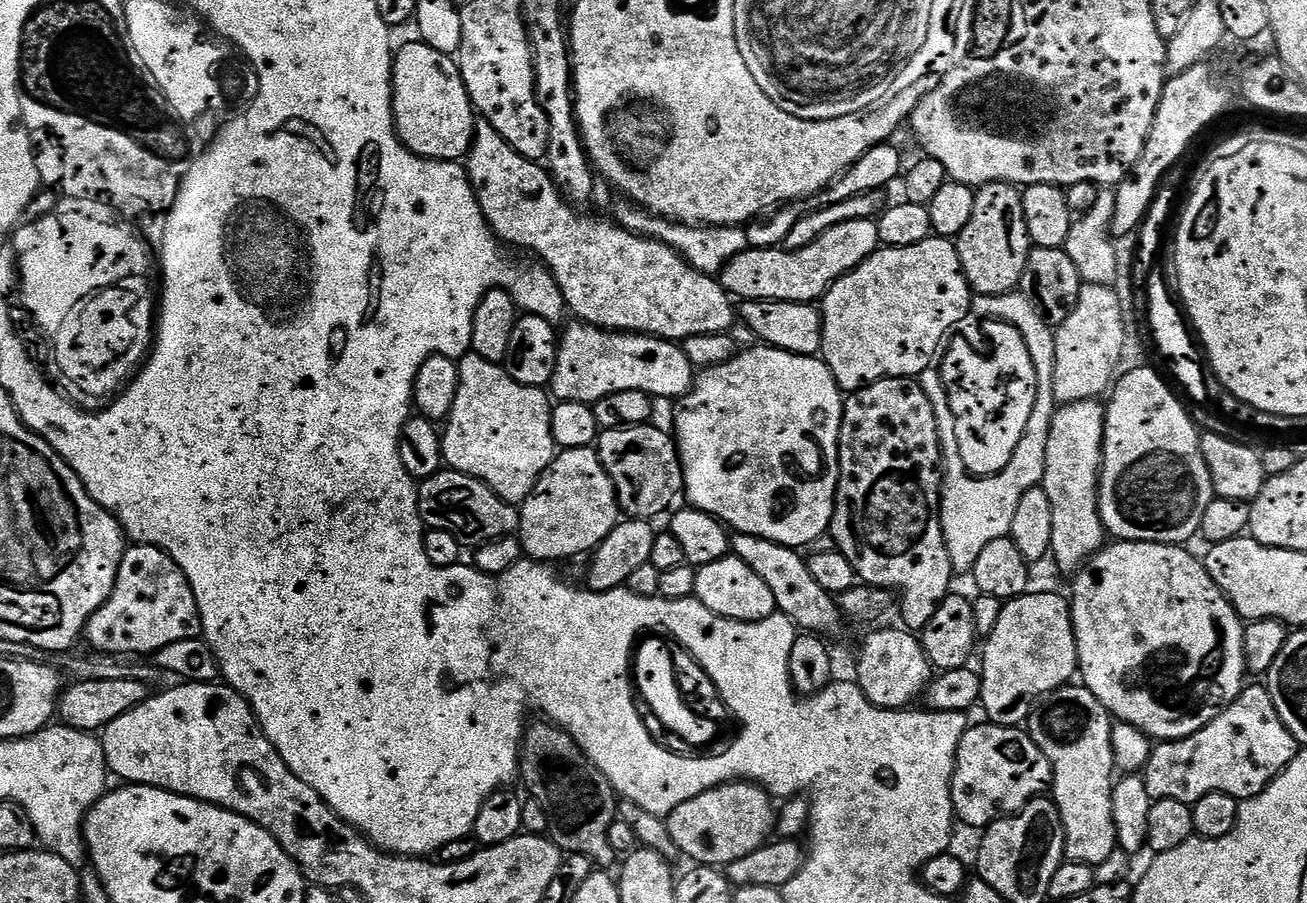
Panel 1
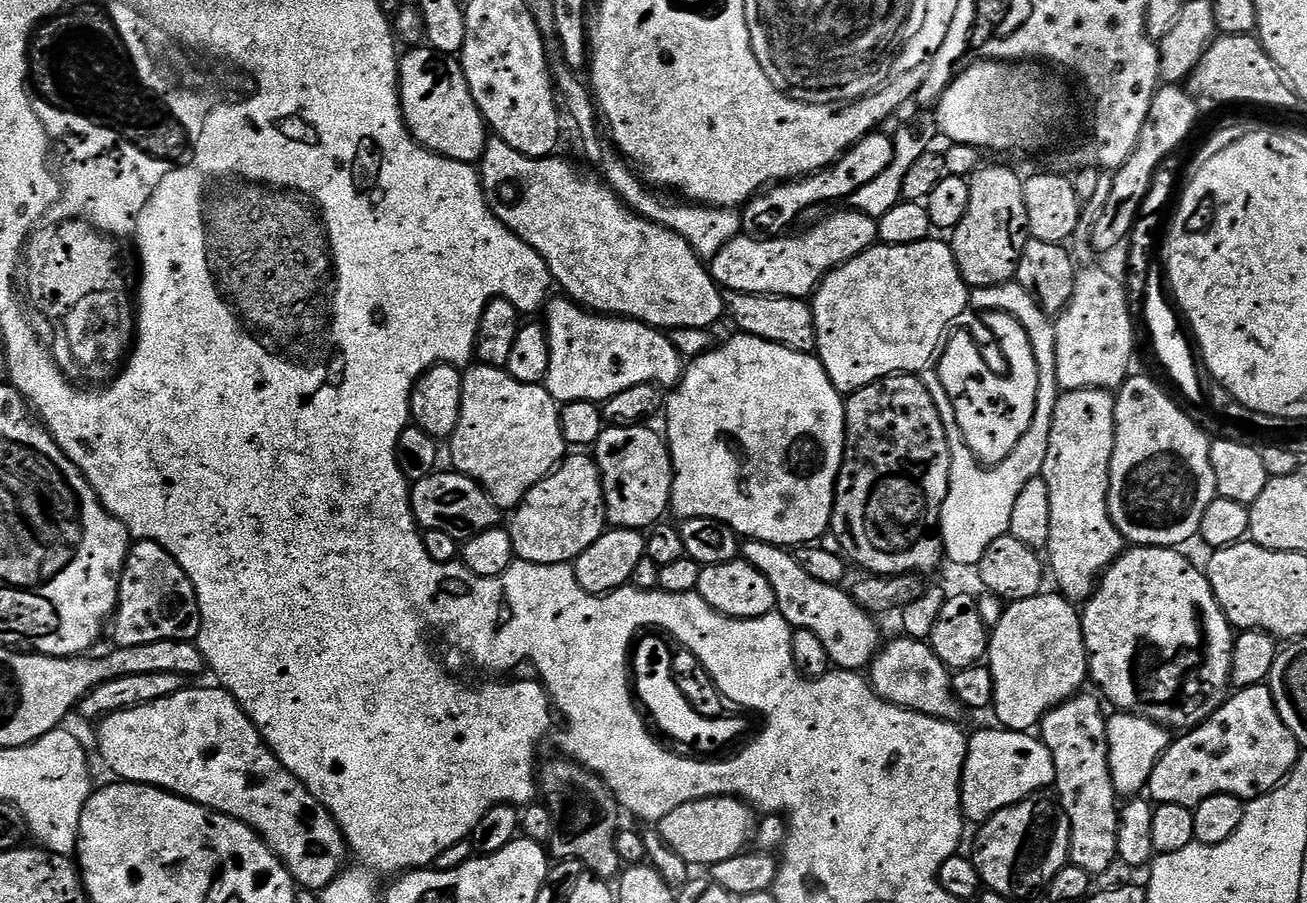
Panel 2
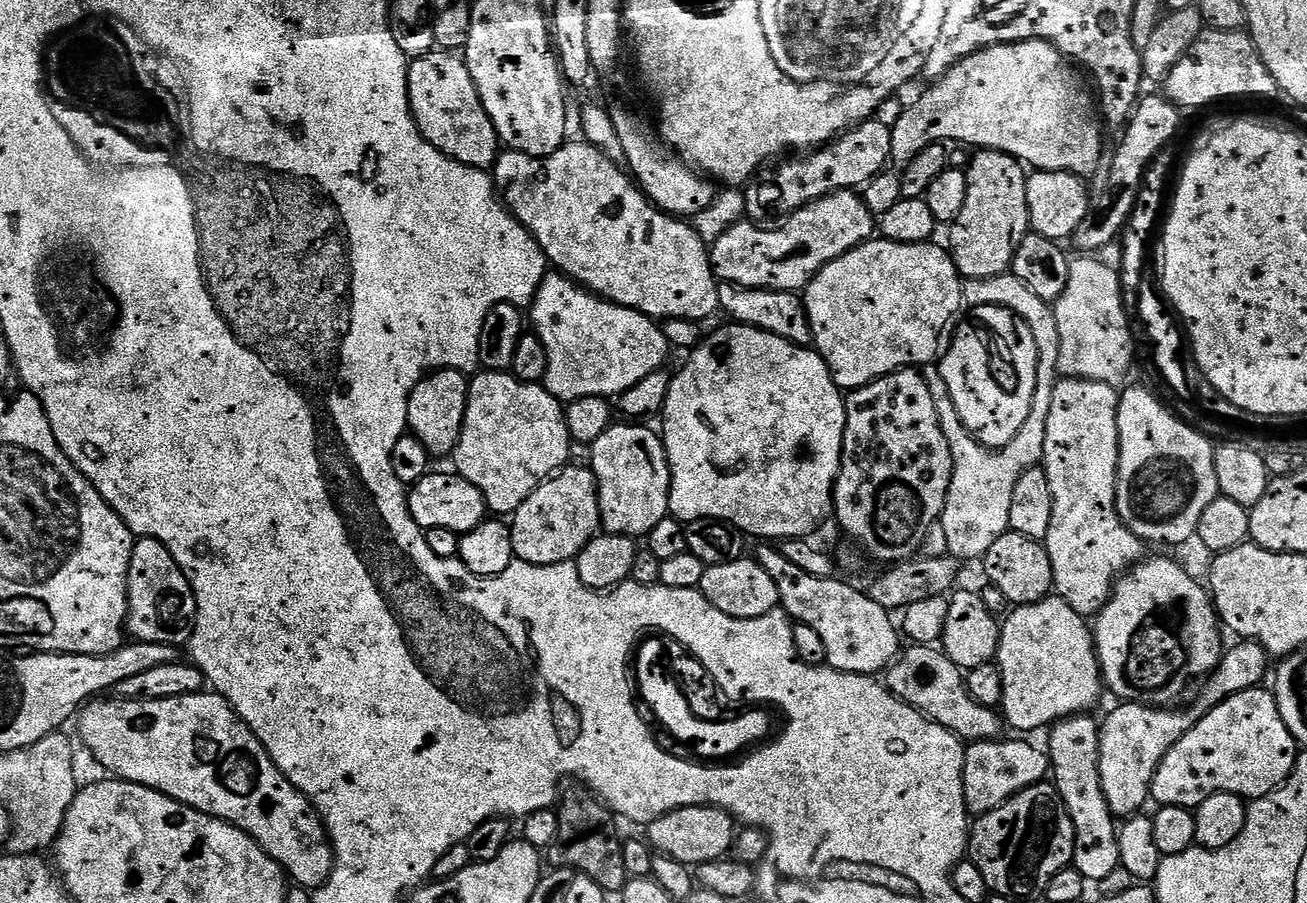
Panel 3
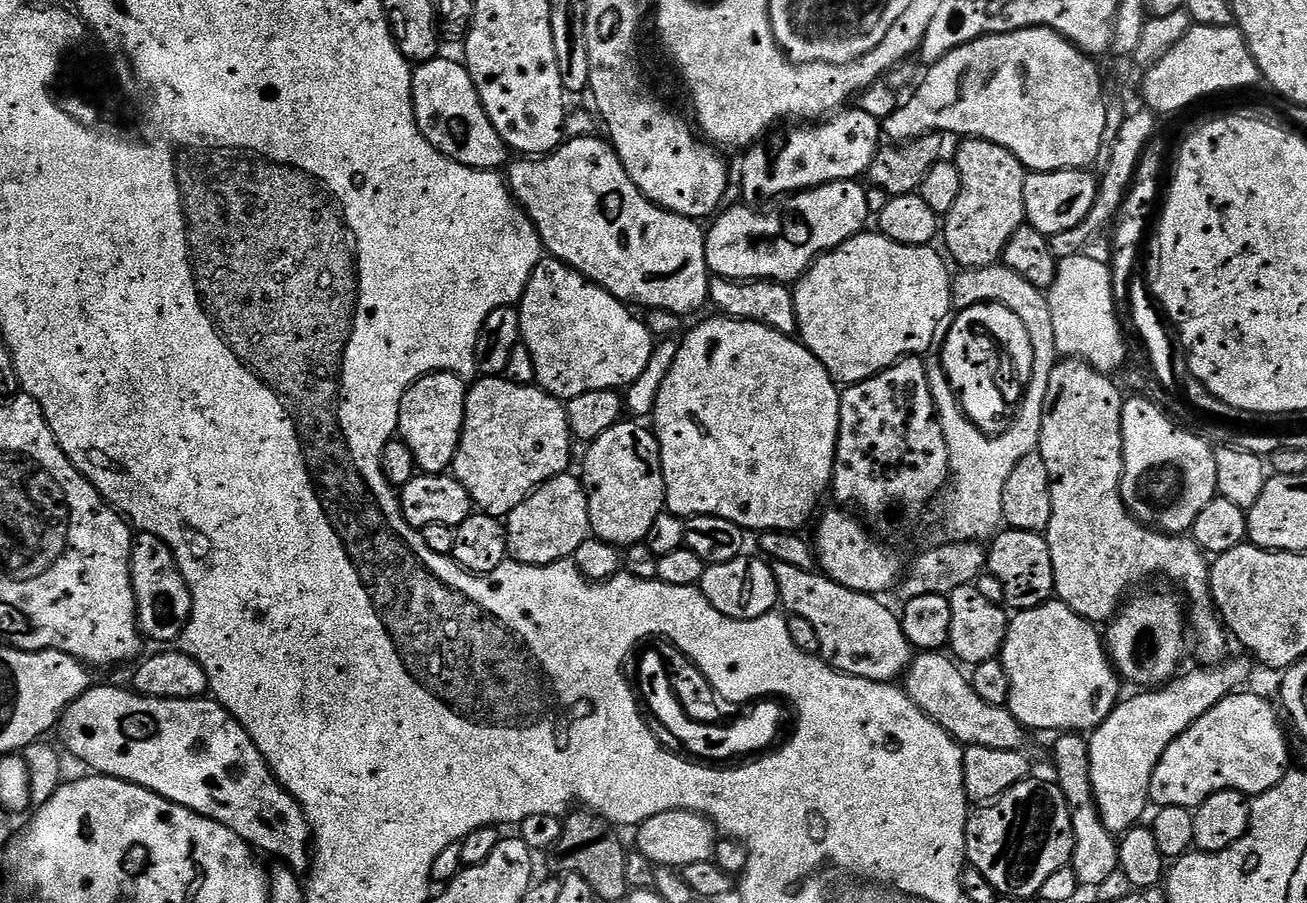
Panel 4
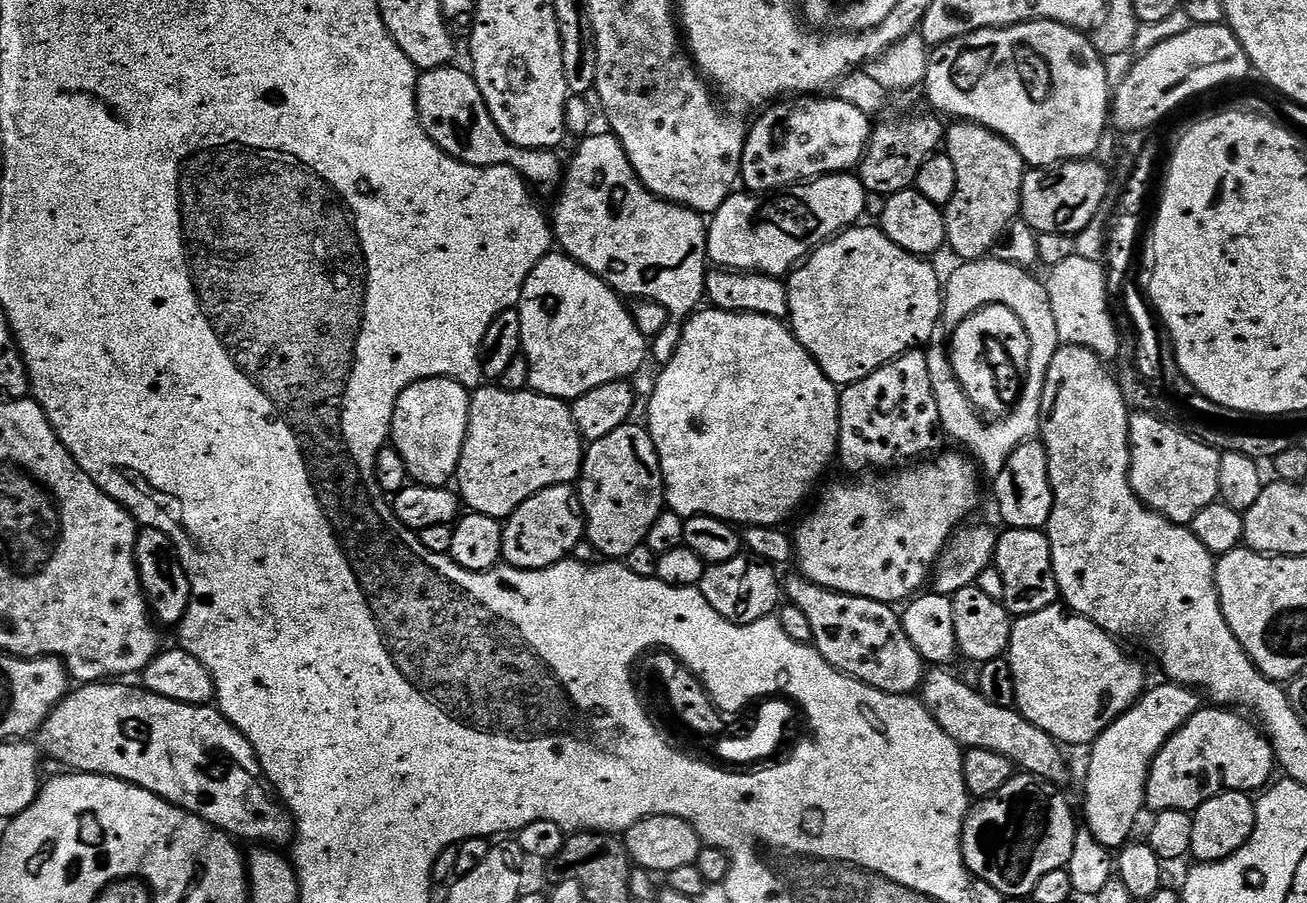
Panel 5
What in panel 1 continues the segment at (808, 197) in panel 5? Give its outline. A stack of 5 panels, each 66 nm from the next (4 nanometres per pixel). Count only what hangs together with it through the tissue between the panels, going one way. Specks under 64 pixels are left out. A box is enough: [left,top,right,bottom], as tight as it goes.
[718,219,881,304]

